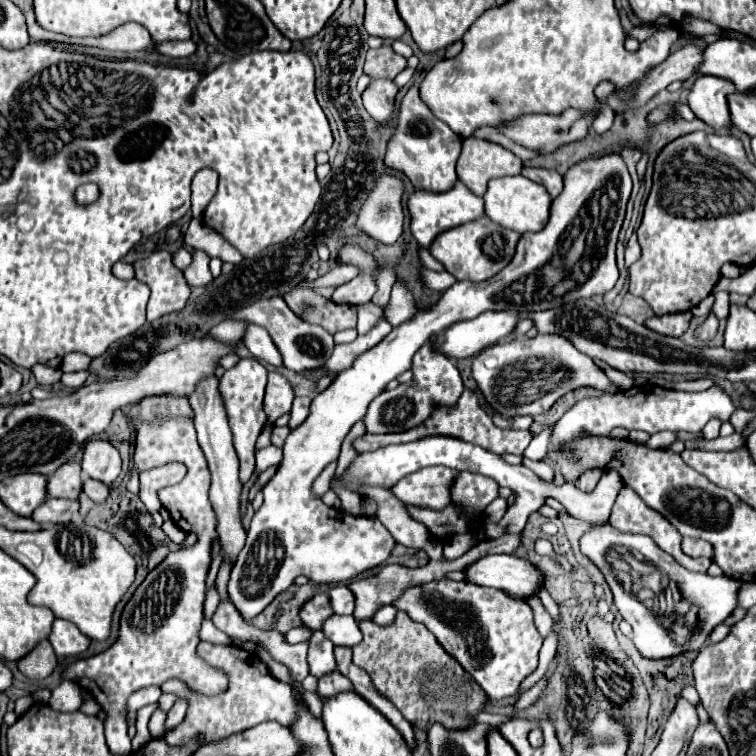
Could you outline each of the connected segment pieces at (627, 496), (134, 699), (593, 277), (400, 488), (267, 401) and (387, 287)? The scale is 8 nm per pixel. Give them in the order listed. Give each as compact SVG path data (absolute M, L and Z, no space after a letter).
M622 488L618 498L616 498L616 504L612 508L612 514L610 514L610 524L620 530L620 532L626 532L626 534L644 534L644 536L650 536L654 540L654 544L664 550L666 554L670 554L680 566L684 566L686 570L690 572L706 572L710 568L710 560L704 560L704 558L690 558L690 556L684 556L684 552L680 550L680 532L676 532L676 528L672 528L672 524L668 524L668 520L664 520L664 516L652 512L652 508L648 508L640 496L636 496L636 492L632 492L630 488Z
M142 688L140 692L134 692L128 700L128 710L130 712L138 712L142 706L148 706L148 704L156 704L158 698L160 698L160 688Z
M602 156L596 160L584 160L574 164L566 174L564 174L564 190L552 200L550 206L550 220L540 232L526 232L522 234L516 254L512 262L496 276L492 276L486 282L456 282L450 286L440 302L424 312L416 312L416 316L408 322L404 322L400 328L392 328L392 332L380 342L380 346L364 352L352 368L340 372L330 388L320 392L312 400L310 416L306 418L300 428L292 430L286 438L284 444L284 458L278 464L276 474L270 478L270 482L262 488L264 492L264 504L260 510L256 510L250 528L248 528L248 538L244 548L238 554L236 564L232 566L232 574L228 580L228 596L230 602L236 606L240 616L248 622L254 616L258 616L280 592L284 592L296 576L304 574L316 584L330 584L330 582L344 582L352 580L364 570L370 570L378 564L382 564L388 556L390 550L394 548L394 540L390 532L382 526L378 518L366 518L366 516L352 516L342 510L334 510L326 506L314 492L312 492L312 482L318 478L318 474L324 470L324 466L332 460L338 458L340 446L350 432L350 428L364 418L366 408L372 398L376 398L390 380L394 380L398 374L404 370L410 370L412 366L412 356L420 350L422 344L428 342L428 338L436 332L444 332L444 328L476 318L482 312L488 310L514 310L514 312L538 312L538 310L550 310L562 304L568 304L570 300L576 298L592 298L592 296L602 296L608 290L614 288L618 280L618 268L616 268L616 240L618 232L624 220L626 212L626 202L630 198L632 190L632 180L626 170L626 164L622 156Z
M424 468L420 472L412 472L406 480L398 482L392 492L404 502L412 506L442 510L450 504L450 484L454 484L452 476L458 476L456 470L450 468Z
M268 372L268 386L266 386L266 398L264 398L264 412L268 416L268 422L272 424L282 414L290 412L294 400L294 392L290 382L284 378L282 372Z
M380 266L380 270L375 272L377 291L376 296L372 298L374 304L378 304L380 308L386 308L386 302L389 302L393 284L396 281L396 275L392 269Z

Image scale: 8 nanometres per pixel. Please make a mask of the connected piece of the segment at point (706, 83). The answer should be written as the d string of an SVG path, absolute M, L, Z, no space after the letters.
M698 76L688 96L688 106L708 126L714 130L730 126L730 112L728 112L728 92L734 92L728 80L716 80L714 76Z

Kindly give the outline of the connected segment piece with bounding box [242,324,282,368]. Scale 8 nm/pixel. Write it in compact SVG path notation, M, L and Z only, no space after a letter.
M248 324L246 326L242 342L252 352L252 356L256 356L258 360L264 360L264 362L268 362L276 368L282 366L282 356L278 352L278 348L274 346L270 334L264 328L260 328L258 324Z

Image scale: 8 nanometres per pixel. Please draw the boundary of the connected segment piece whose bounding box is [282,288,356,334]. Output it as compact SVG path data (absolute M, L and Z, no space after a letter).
M292 288L284 292L282 298L296 316L326 328L330 334L356 328L356 308L332 304L332 300L316 294L310 288Z

